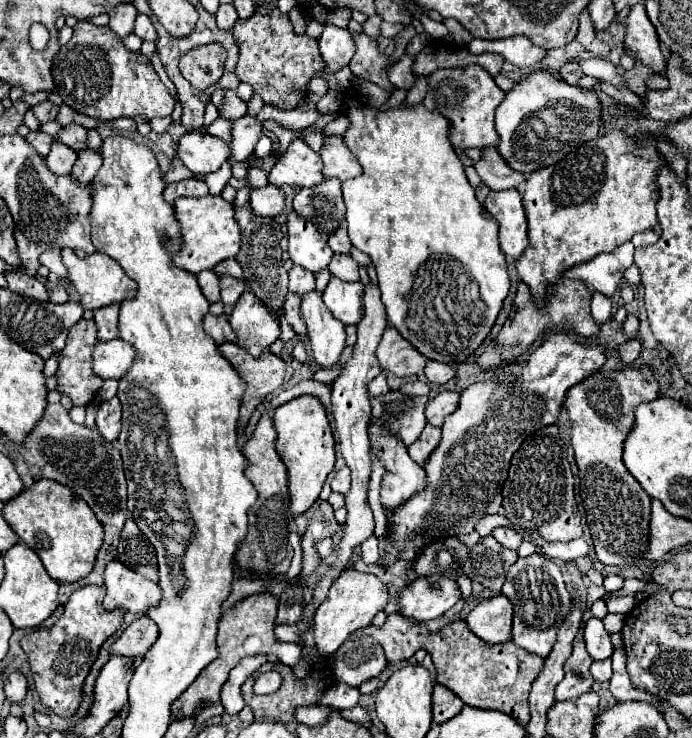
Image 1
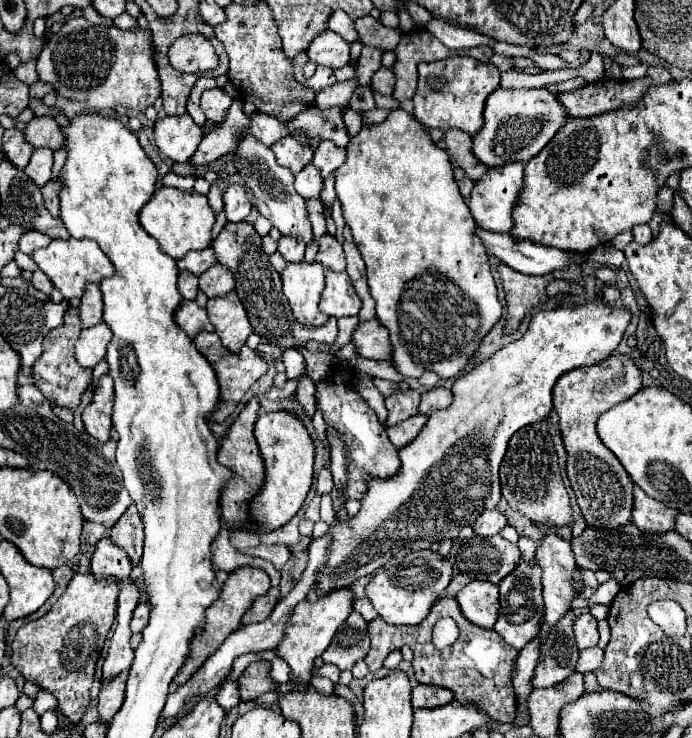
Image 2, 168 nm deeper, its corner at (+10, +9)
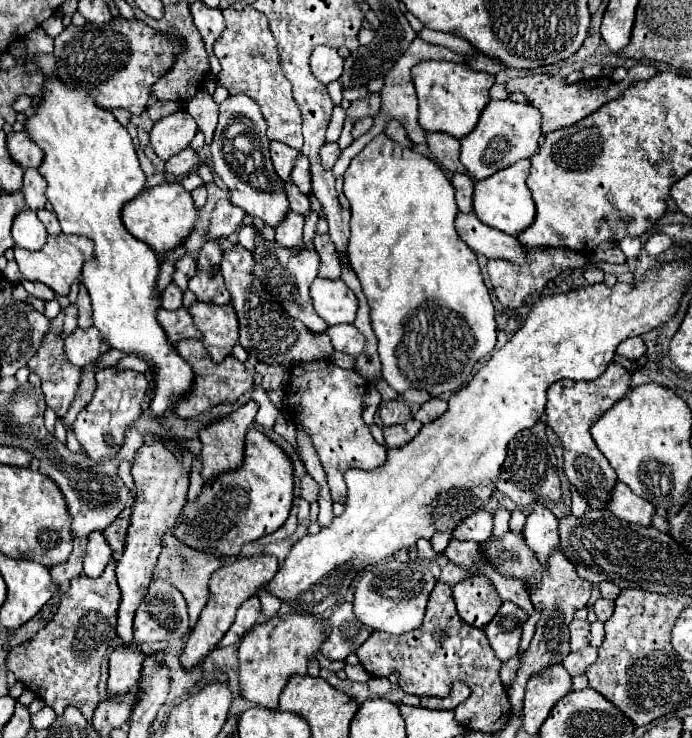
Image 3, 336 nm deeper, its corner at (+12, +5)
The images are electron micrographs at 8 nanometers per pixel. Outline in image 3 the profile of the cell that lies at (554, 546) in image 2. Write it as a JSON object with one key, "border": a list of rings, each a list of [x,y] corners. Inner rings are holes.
{"border":[[[534,502],[530,514],[526,516],[522,534],[526,538],[526,544],[536,552],[536,558],[542,564],[546,564],[546,558],[550,556],[550,552],[554,552],[556,546],[560,544],[558,520],[550,512],[550,508],[542,502]]]}

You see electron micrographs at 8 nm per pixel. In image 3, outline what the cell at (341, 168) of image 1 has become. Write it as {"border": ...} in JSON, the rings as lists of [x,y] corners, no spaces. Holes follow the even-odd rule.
{"border":[[[326,142],[322,148],[320,148],[320,162],[322,162],[322,168],[324,170],[332,170],[334,162],[338,160],[340,156],[340,146],[338,144],[332,144],[332,142]]]}

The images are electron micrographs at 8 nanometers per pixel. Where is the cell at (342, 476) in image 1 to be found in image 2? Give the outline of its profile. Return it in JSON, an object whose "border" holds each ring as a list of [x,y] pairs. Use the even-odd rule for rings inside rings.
{"border":[[[326,466],[326,468],[322,468],[322,472],[318,474],[318,478],[316,478],[316,486],[318,486],[318,494],[332,492],[334,484],[332,484],[332,472],[330,472],[330,468],[328,468],[328,466]]]}

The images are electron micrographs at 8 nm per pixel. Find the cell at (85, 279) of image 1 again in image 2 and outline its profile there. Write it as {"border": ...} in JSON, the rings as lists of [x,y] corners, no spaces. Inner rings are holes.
{"border":[[[76,238],[52,240],[46,248],[32,252],[32,258],[40,266],[40,270],[52,280],[52,284],[64,294],[66,300],[82,298],[86,284],[100,284],[104,278],[114,276],[112,262],[98,248],[98,244],[94,244],[94,240],[76,240]]]}

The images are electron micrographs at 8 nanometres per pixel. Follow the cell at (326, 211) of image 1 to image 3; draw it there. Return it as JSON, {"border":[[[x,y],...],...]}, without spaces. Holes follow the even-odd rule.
{"border":[[[298,154],[296,158],[296,164],[292,168],[292,182],[298,184],[298,188],[308,194],[312,188],[310,188],[310,160],[304,156],[304,154]]]}

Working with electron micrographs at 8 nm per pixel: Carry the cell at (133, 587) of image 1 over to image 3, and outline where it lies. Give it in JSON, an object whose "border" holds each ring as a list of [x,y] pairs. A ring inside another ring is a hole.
{"border":[[[92,532],[88,536],[88,546],[84,552],[84,574],[86,576],[100,576],[112,558],[112,550],[108,548],[102,532]]]}

